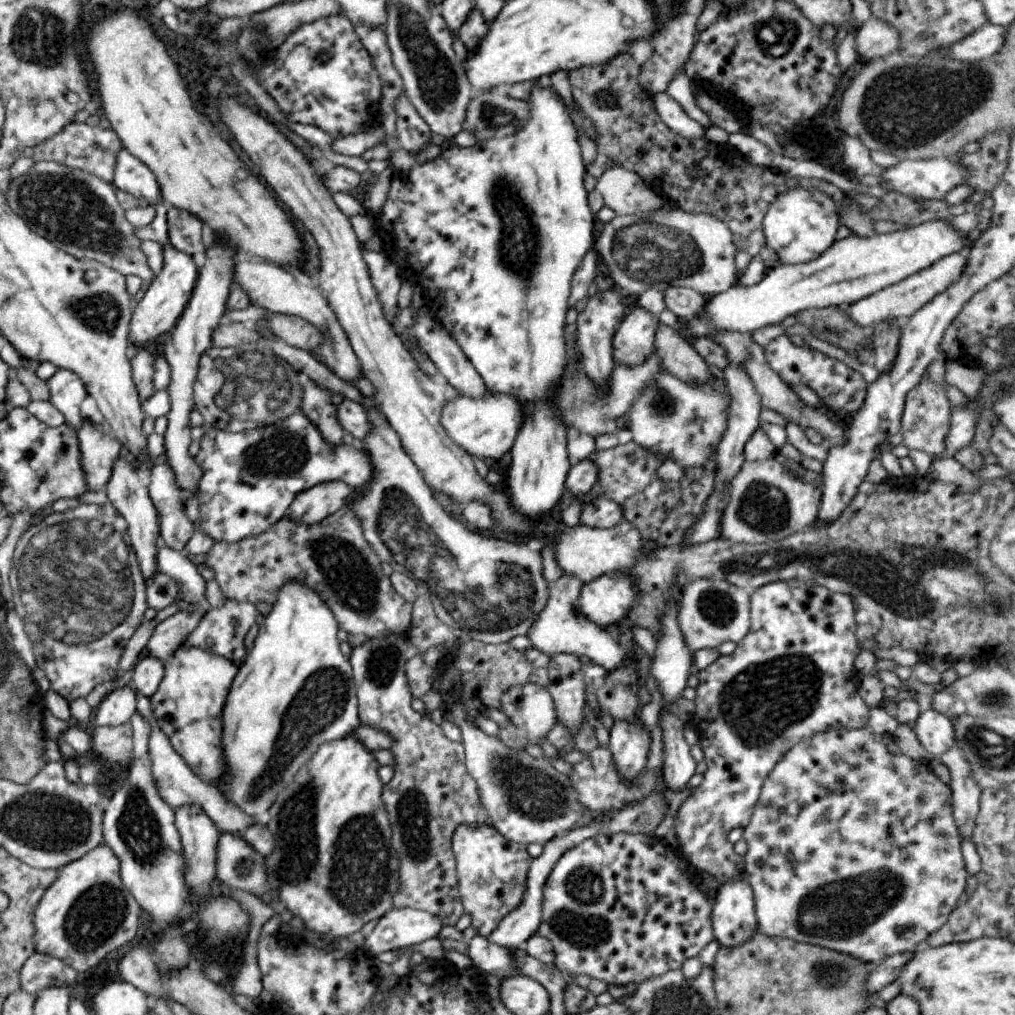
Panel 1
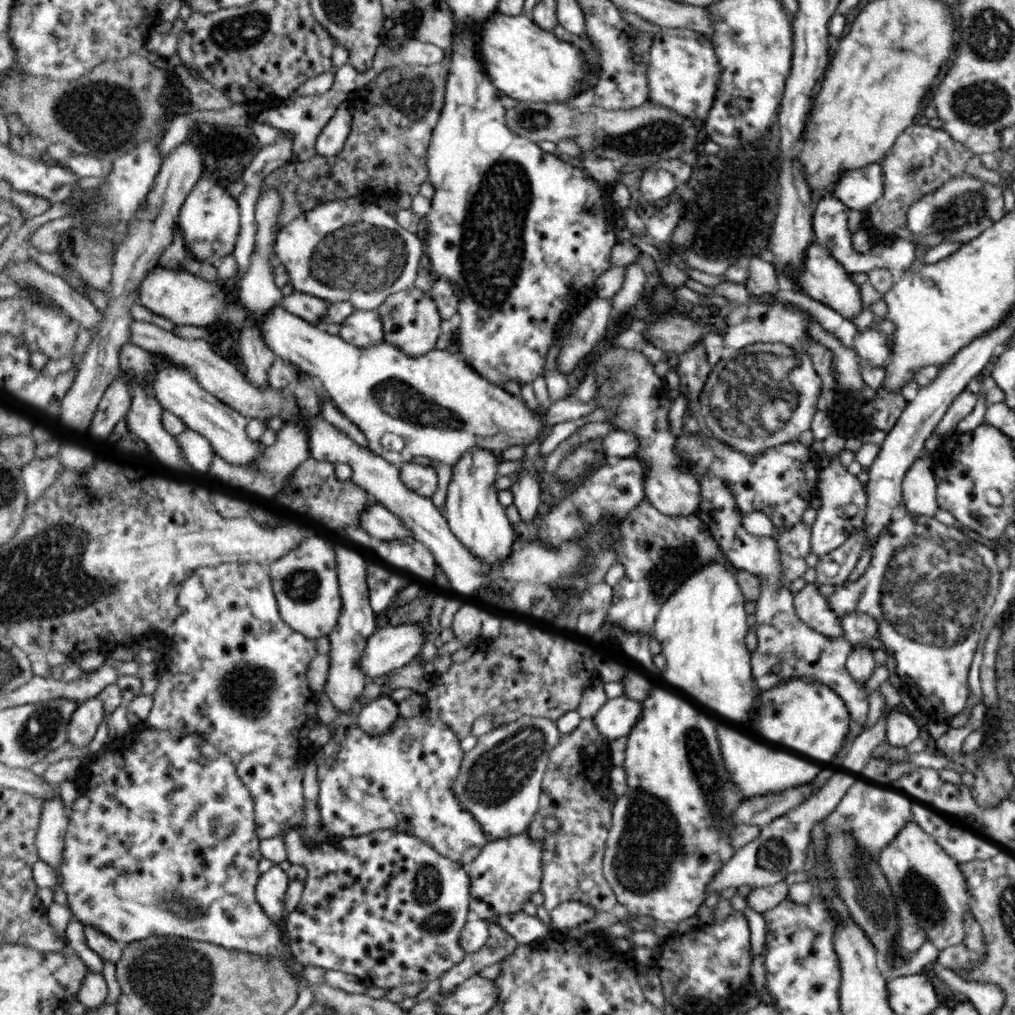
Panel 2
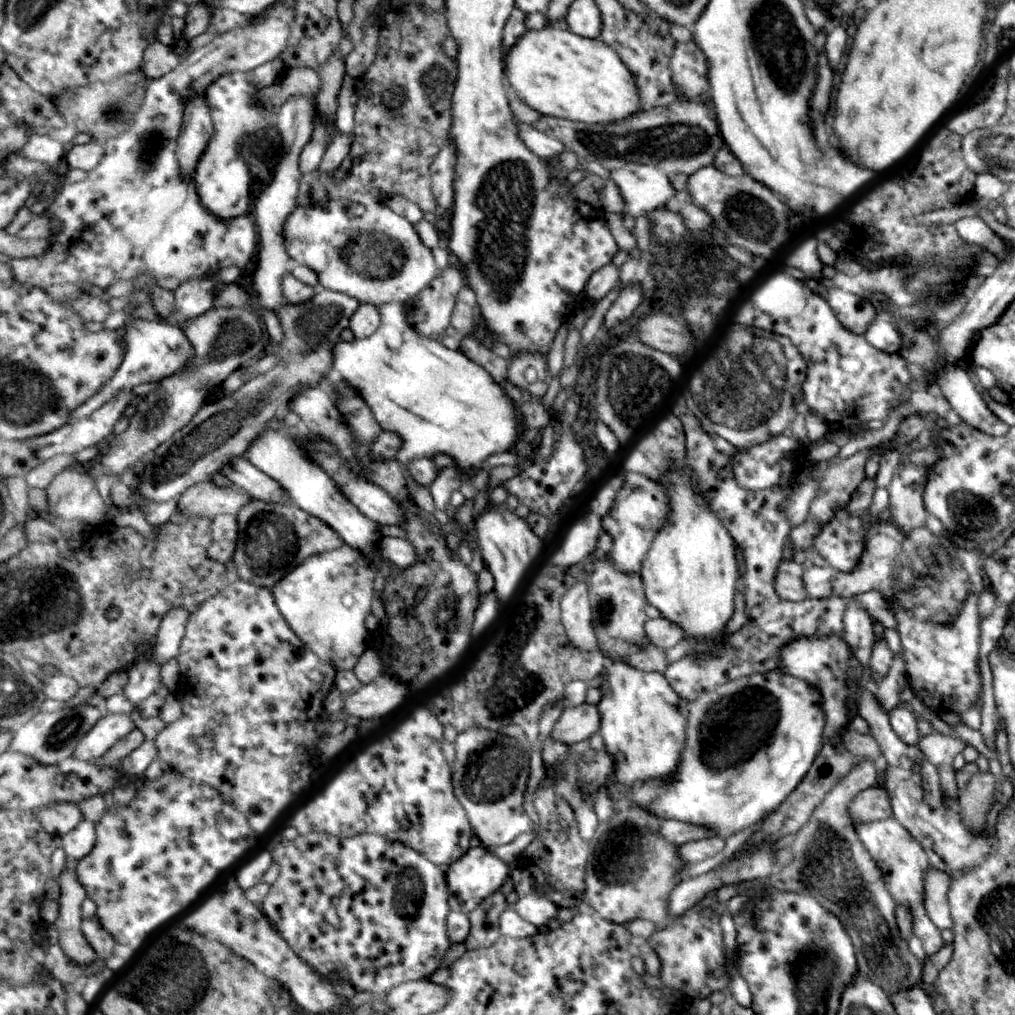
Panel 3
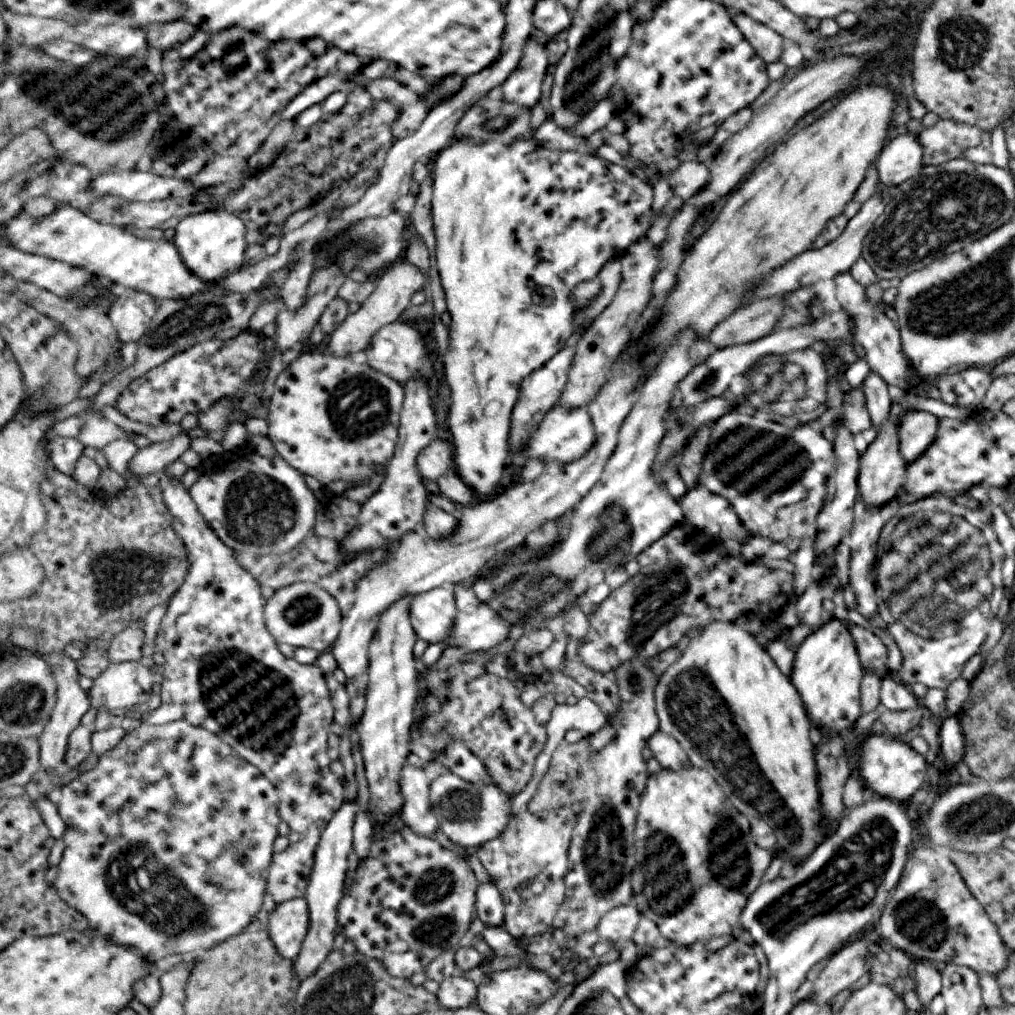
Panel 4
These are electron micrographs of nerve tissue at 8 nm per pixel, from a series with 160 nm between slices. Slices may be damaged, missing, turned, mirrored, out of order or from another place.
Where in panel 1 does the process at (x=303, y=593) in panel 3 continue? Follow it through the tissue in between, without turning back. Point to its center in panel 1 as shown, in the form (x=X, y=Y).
(x=710, y=612)

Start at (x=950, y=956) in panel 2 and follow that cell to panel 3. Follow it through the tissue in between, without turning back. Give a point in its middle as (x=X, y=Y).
(x=936, y=906)

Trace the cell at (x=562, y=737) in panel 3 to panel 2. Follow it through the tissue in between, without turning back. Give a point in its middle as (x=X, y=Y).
(x=618, y=717)

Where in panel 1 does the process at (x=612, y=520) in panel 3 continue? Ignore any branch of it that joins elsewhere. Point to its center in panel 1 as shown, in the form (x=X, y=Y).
(x=333, y=558)

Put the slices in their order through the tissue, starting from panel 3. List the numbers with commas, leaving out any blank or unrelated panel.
3, 2, 1, 4

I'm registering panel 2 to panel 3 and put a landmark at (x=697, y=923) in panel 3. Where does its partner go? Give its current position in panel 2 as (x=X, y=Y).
(x=708, y=918)

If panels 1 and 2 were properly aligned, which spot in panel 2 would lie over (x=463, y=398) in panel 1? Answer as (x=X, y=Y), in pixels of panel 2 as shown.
(x=548, y=404)

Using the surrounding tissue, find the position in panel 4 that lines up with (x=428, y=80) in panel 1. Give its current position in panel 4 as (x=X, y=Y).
(x=586, y=80)

